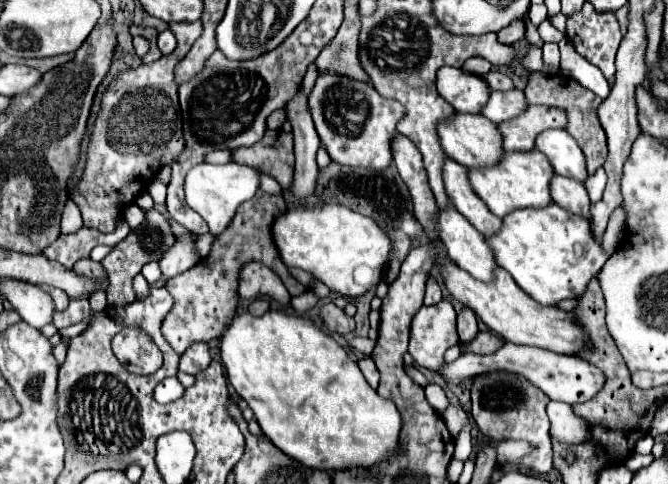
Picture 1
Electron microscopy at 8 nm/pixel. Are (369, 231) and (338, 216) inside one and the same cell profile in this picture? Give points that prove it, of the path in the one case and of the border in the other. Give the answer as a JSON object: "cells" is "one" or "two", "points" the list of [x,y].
{"cells":"one","points":[[356,221]]}

